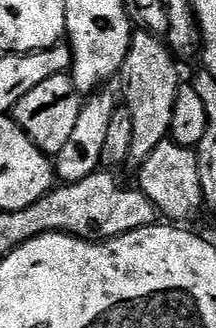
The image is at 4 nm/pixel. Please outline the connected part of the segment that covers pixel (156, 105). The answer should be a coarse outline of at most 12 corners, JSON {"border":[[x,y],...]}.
{"border":[[133,32],[124,97],[133,162],[169,140],[182,84],[177,58]]}

